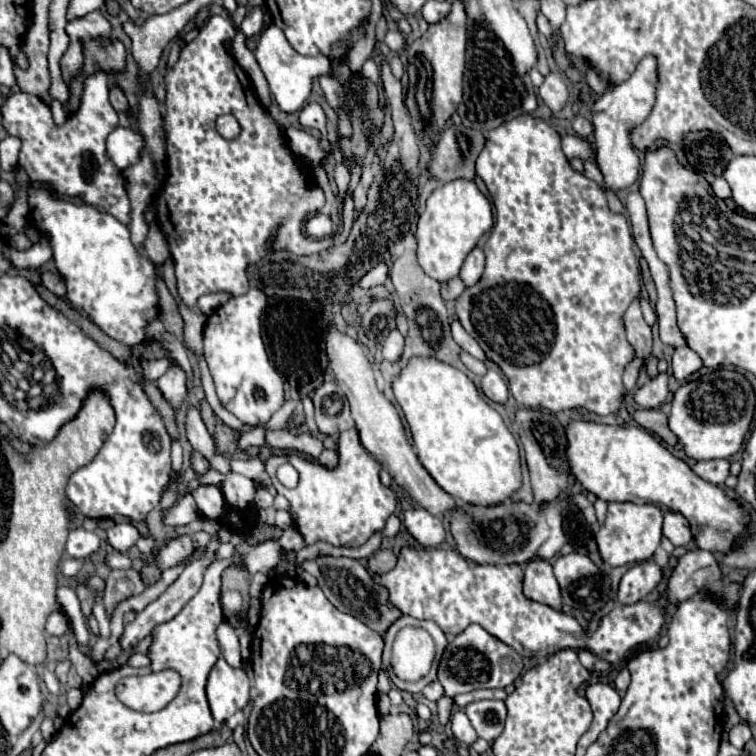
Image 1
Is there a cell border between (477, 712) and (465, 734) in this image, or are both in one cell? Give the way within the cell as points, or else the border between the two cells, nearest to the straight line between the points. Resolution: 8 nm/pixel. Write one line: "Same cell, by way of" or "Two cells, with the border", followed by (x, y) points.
Two cells, with the border (463, 710), (465, 712), (465, 715), (467, 715), (467, 717), (469, 718), (469, 721), (471, 721), (471, 725), (475, 728), (478, 738)

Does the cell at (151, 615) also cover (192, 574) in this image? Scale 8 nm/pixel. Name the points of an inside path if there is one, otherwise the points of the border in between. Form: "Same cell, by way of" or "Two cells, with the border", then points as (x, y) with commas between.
Same cell, by way of (171, 596)

